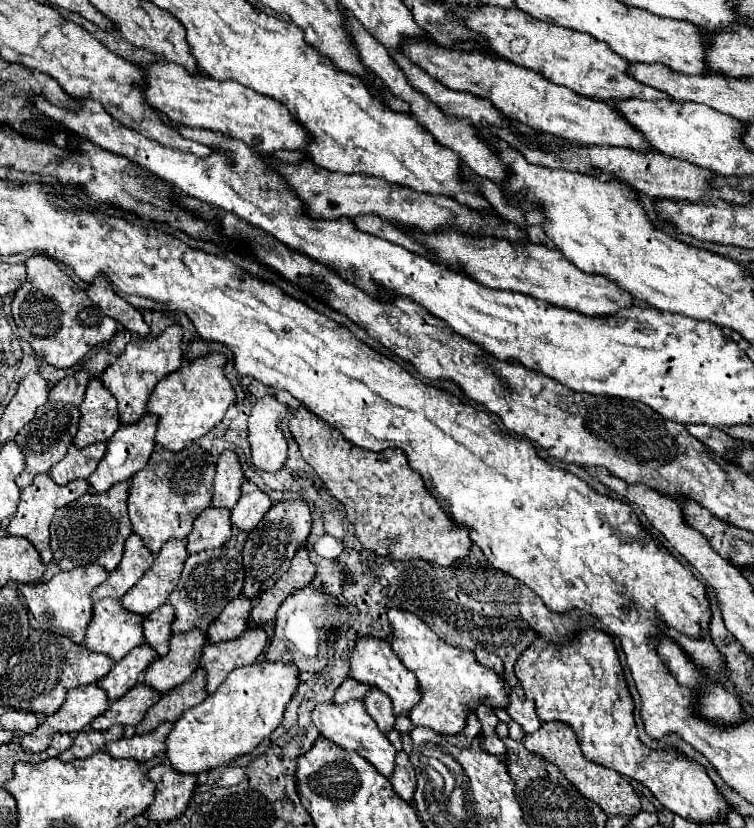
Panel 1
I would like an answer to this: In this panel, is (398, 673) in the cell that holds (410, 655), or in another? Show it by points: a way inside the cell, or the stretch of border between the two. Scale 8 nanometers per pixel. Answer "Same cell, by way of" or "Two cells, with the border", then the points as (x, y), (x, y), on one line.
Two cells, with the border (392, 641), (395, 655), (409, 671), (415, 674), (421, 690), (421, 701), (413, 707), (413, 710), (408, 715)

